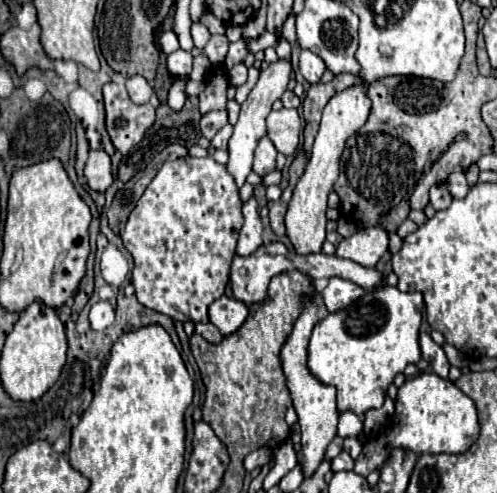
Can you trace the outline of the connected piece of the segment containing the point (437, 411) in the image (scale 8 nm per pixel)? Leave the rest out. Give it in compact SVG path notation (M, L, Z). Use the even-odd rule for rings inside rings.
M421 372L409 378L397 394L395 414L391 424L376 435L366 437L363 452L355 460L355 472L369 476L371 470L381 468L391 448L407 448L415 454L461 454L467 452L479 438L479 420L475 402L463 394L449 378L441 378L435 372Z

